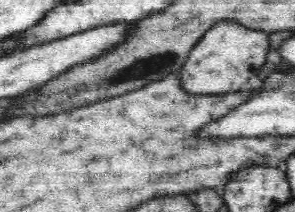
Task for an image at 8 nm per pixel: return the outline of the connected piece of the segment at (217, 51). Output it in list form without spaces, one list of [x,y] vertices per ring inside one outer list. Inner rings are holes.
[[[221,21],[201,38],[177,74],[183,88],[191,94],[223,94],[229,90],[239,90],[243,84],[255,78],[259,74],[259,66],[267,62],[267,52],[268,32],[251,30],[235,21]]]

